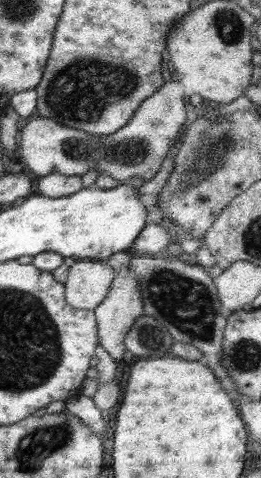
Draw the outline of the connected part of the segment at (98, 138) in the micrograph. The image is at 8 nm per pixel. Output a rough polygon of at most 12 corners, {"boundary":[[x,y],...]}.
{"boundary":[[170,80],[112,135],[36,114],[27,171],[147,182],[190,118]]}

